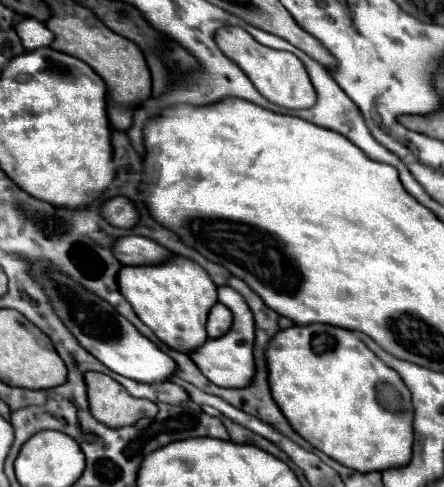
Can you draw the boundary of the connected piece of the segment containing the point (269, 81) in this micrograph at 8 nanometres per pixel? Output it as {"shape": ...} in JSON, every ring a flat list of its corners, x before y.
{"shape":[[242,27,218,29,216,45,228,59,236,61,236,65,240,69,244,69,248,79,256,85,258,93,262,93,268,101,272,101,280,107,286,107,286,109,308,109,308,107,312,107,312,103,316,103,316,91,308,79,308,73,306,73,302,61,296,55,292,55,288,51,274,51,274,49,268,49,268,47,256,43,252,39,252,35,248,35,248,31,244,31]]}

